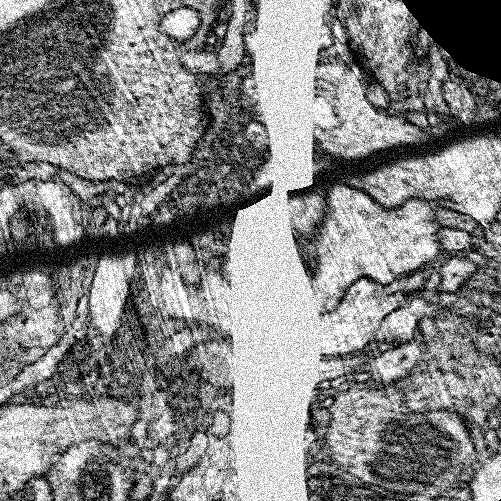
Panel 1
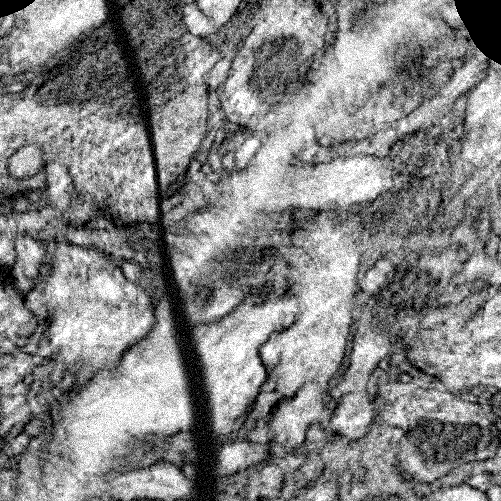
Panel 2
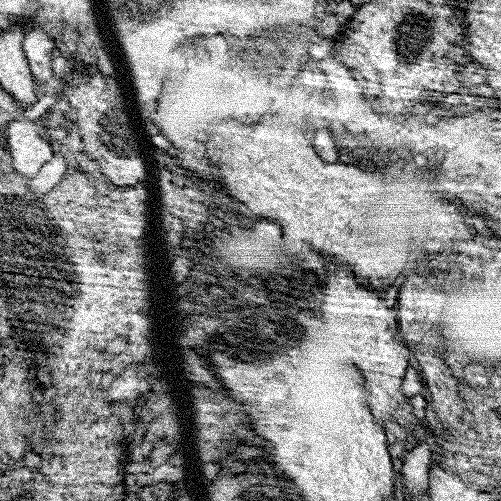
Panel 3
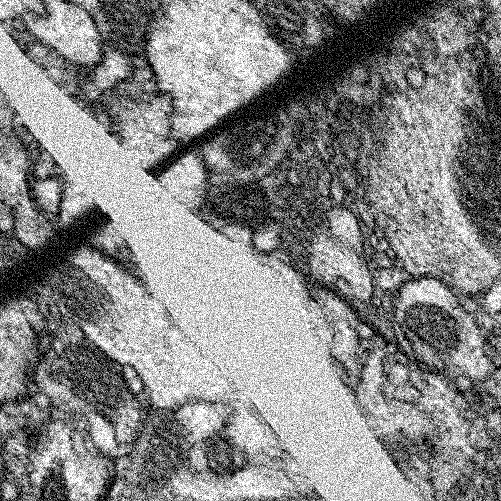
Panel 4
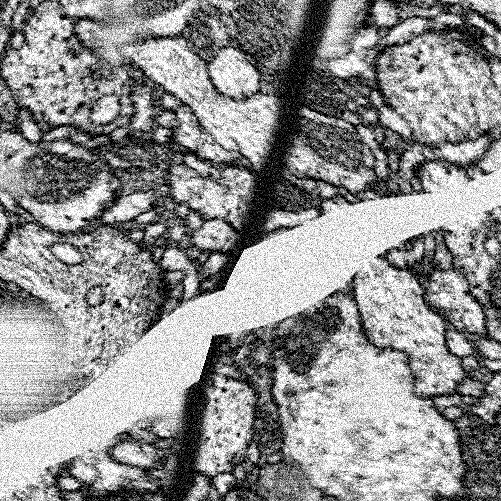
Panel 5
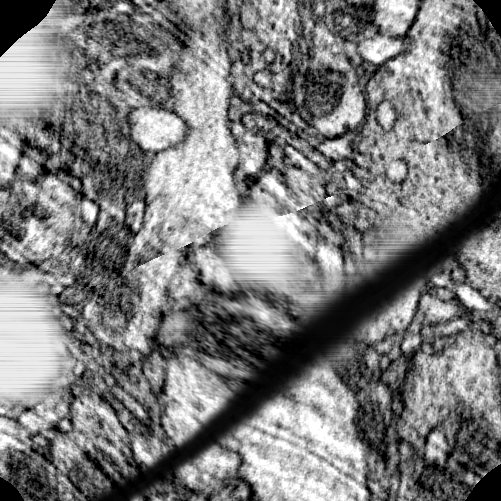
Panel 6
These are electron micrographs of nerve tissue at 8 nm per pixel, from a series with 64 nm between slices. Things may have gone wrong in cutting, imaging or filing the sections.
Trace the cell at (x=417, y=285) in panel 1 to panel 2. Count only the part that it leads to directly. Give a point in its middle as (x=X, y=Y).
(x=267, y=402)

